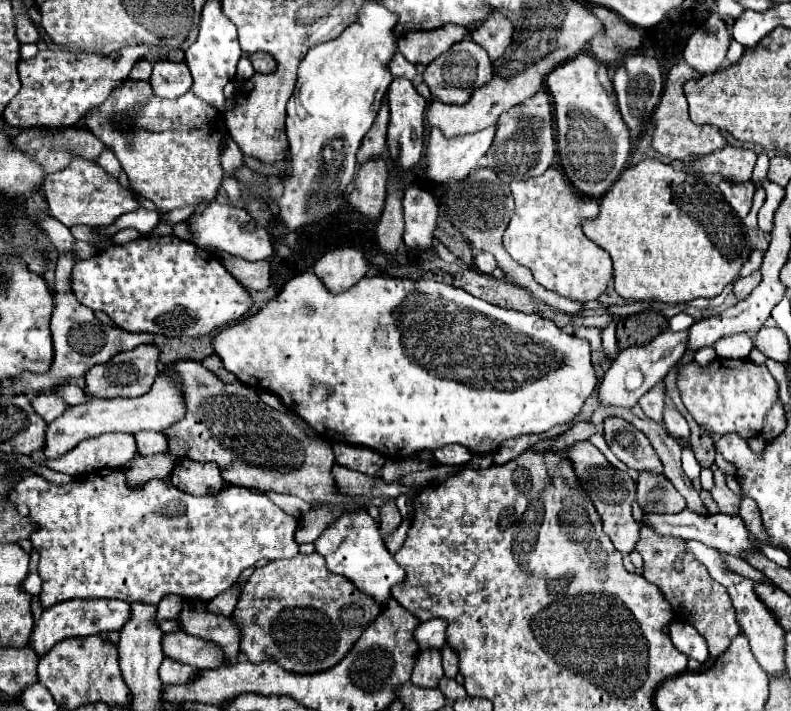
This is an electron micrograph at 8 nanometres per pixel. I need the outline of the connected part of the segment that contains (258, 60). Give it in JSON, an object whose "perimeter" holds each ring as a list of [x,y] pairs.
{"perimeter":[[[265,52],[251,54],[251,64],[253,64],[255,72],[259,72],[259,74],[271,74],[275,70],[275,60]]]}

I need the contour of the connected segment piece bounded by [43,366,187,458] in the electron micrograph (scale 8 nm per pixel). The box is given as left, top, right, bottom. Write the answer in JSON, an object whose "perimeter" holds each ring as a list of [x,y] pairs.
{"perimeter":[[[163,366],[151,390],[137,398],[89,398],[85,404],[77,404],[67,408],[63,416],[53,420],[47,428],[45,438],[45,456],[59,458],[73,450],[81,440],[95,438],[107,432],[127,432],[137,434],[139,430],[155,430],[163,432],[179,422],[187,414],[187,406],[183,402],[183,390],[179,382],[179,374],[171,366]]]}

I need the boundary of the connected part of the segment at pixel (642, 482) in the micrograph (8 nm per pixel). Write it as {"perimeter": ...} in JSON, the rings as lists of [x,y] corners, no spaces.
{"perimeter":[[[641,472],[637,480],[637,502],[643,514],[675,514],[685,508],[683,496],[665,476]]]}

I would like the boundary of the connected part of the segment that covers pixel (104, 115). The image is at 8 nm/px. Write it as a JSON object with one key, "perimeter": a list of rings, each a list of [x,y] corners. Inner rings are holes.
{"perimeter":[[[127,80],[99,110],[87,114],[85,124],[87,130],[115,152],[129,178],[131,190],[151,200],[161,212],[211,202],[221,188],[225,176],[221,152],[227,140],[223,114],[201,98],[195,98],[191,90],[177,100],[165,100],[155,98],[149,82]],[[155,118],[157,132],[145,132],[153,130]]]}

